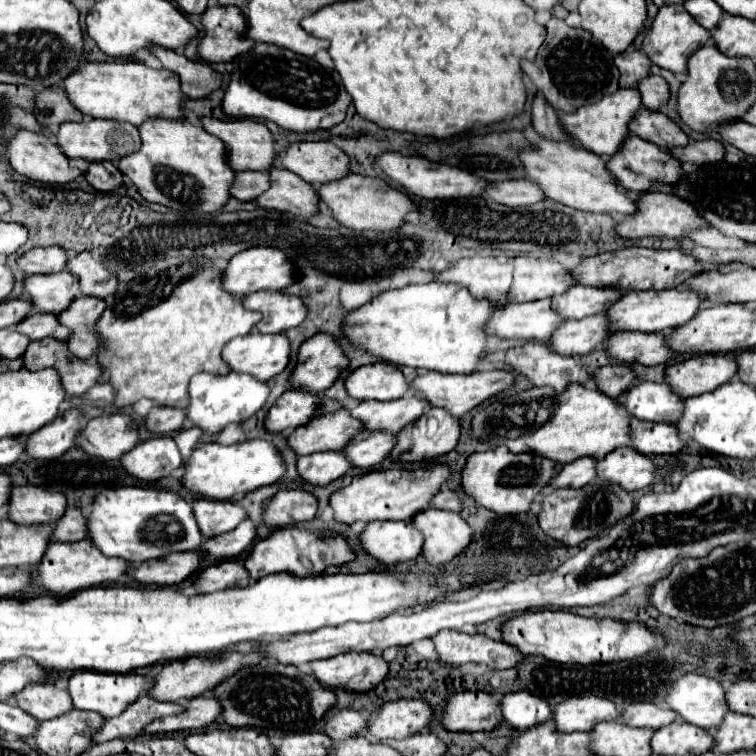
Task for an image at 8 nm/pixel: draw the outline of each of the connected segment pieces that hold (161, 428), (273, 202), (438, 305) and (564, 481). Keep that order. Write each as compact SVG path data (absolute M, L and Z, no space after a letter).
M152 408L146 416L146 430L152 434L174 434L182 428L182 422L186 420L186 412L178 408Z
M278 166L270 168L268 174L270 174L270 188L256 200L262 208L290 212L302 218L312 218L320 214L318 208L320 196L312 184L304 182L290 170Z
M410 284L386 290L374 300L346 314L342 334L350 344L366 350L394 366L436 370L442 374L470 374L480 356L486 354L486 322L494 306L474 298L458 284Z
M576 458L560 468L556 480L548 484L550 488L582 488L596 476L596 460L594 458Z

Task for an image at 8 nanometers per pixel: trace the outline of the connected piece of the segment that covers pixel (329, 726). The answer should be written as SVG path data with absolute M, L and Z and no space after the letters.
M338 710L326 716L326 734L340 742L354 736L362 736L368 730L368 716L356 710Z

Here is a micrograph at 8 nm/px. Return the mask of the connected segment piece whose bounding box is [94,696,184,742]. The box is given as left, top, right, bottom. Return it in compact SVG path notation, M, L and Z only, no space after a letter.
M140 696L128 710L124 710L116 718L104 720L104 730L94 734L94 742L108 742L114 738L130 738L138 736L144 732L146 724L170 716L170 714L180 714L184 712L182 704L172 704L172 702L158 702L150 696Z

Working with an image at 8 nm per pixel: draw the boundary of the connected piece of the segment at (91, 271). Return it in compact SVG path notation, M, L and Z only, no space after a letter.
M80 252L68 260L66 270L80 280L80 294L82 296L96 296L106 298L116 290L116 276L110 274L104 266L100 256L94 252Z

